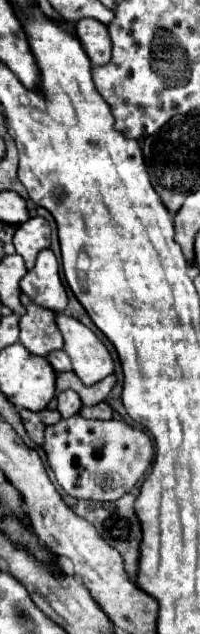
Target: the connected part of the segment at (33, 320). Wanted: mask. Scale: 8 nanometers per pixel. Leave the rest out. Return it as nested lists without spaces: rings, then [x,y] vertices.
[[[26,301],[26,315],[20,317],[20,343],[32,353],[46,357],[54,349],[62,349],[62,335],[54,323],[56,313]]]

